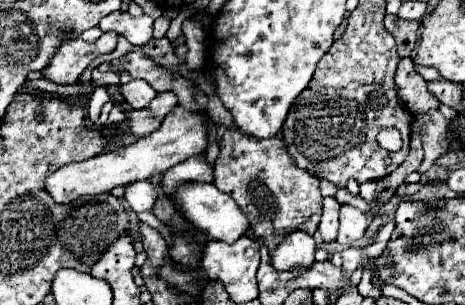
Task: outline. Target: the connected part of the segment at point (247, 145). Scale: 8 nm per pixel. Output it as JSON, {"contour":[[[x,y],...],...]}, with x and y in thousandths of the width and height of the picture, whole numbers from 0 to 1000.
{"contour":[[[488,423],[475,462],[475,502],[462,528],[462,613],[505,652],[514,685],[531,705],[548,770],[574,803],[578,823],[630,757],[647,751],[665,770],[677,764],[690,711],[686,587],[643,554],[622,508],[613,462],[600,449],[544,456],[518,430]]]}

